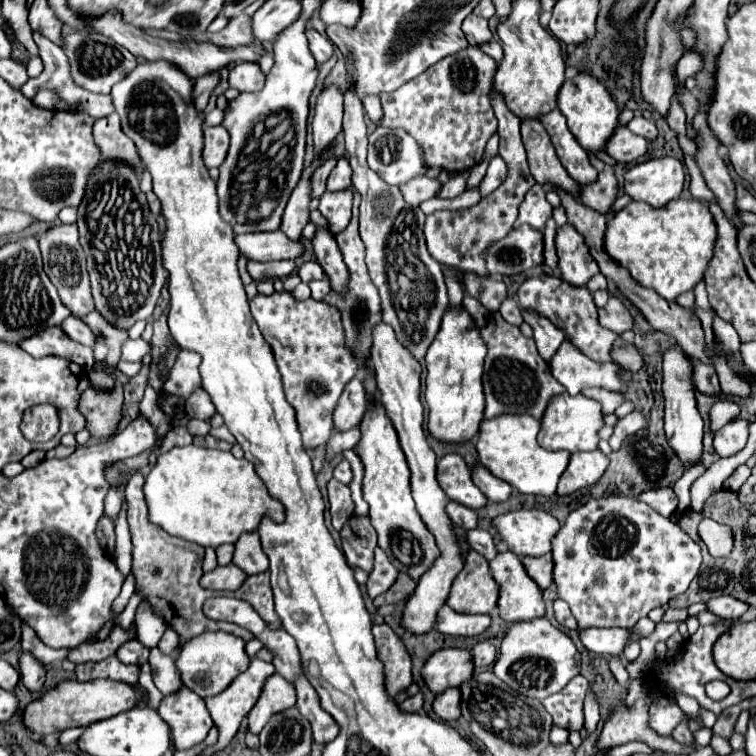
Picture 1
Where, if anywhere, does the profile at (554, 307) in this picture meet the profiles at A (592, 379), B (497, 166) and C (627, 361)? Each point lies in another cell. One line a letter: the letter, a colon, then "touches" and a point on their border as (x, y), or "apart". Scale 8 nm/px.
A: touches (584, 354)
B: apart
C: touches (611, 349)

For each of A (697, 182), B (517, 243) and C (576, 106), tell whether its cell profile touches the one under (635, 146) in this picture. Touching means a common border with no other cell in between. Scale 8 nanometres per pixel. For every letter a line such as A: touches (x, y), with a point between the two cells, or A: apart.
A: apart
B: apart
C: touches (610, 138)

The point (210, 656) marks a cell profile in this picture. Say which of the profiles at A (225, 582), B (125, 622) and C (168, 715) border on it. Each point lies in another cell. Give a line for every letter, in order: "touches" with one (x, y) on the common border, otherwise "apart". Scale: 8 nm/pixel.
A: apart
B: apart
C: touches (193, 691)

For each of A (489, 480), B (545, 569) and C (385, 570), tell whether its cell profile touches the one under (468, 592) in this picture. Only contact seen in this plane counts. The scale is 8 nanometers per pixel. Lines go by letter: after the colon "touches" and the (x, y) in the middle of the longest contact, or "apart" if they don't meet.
A: apart
B: apart
C: apart

